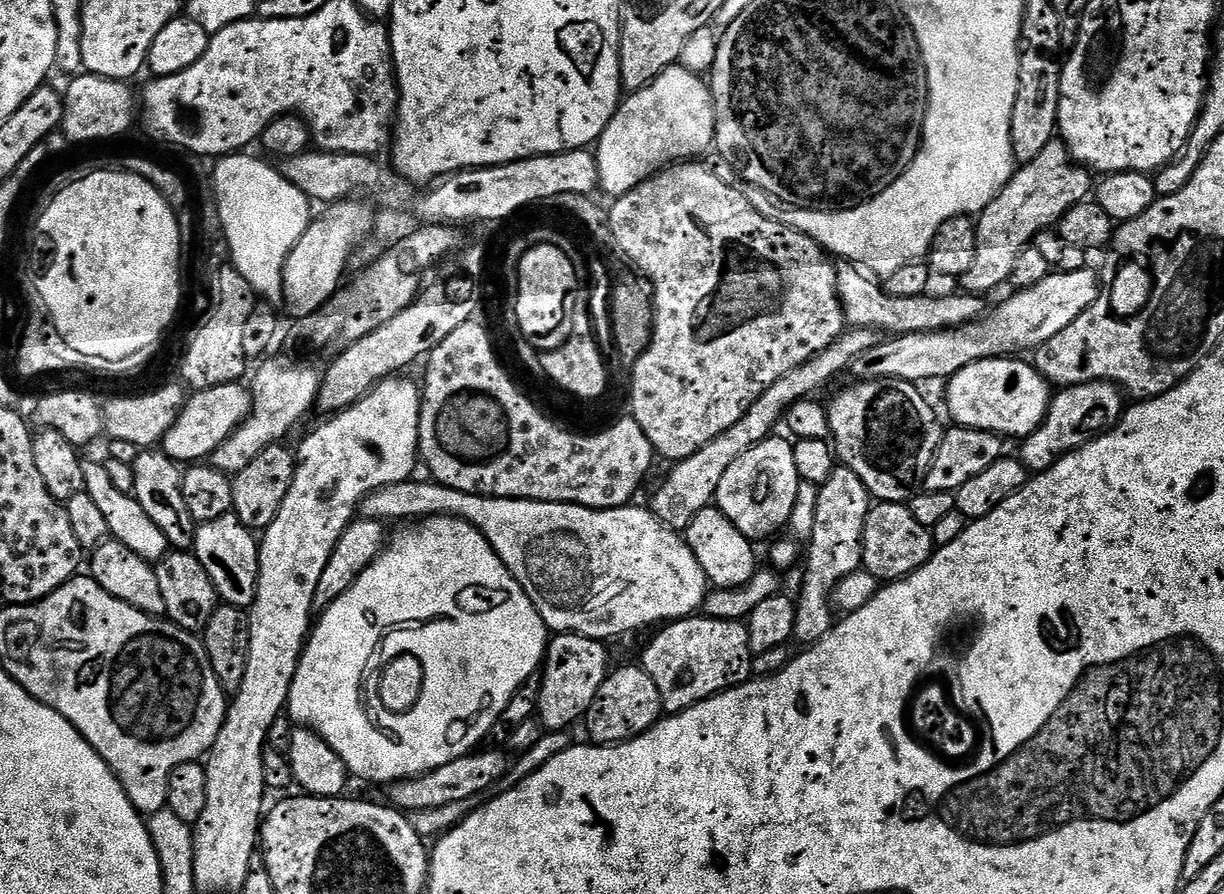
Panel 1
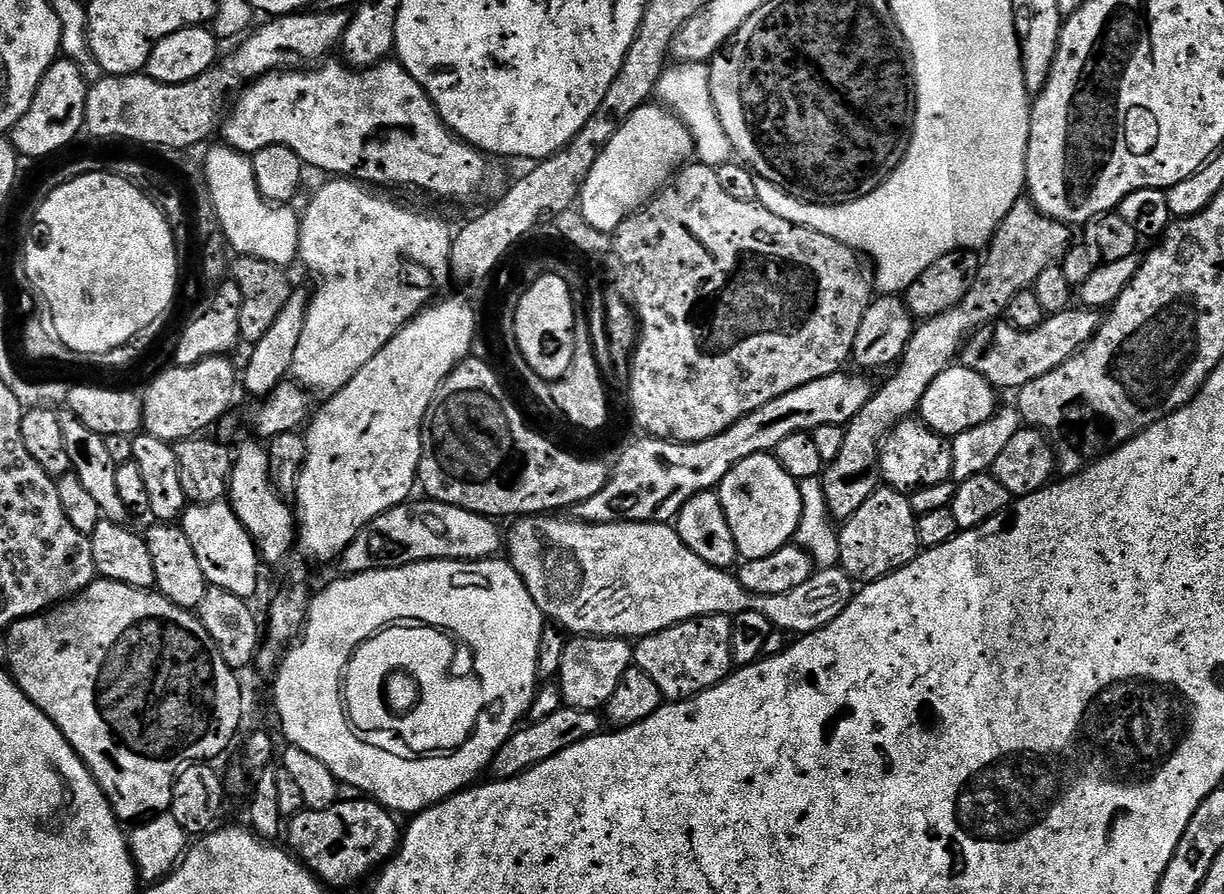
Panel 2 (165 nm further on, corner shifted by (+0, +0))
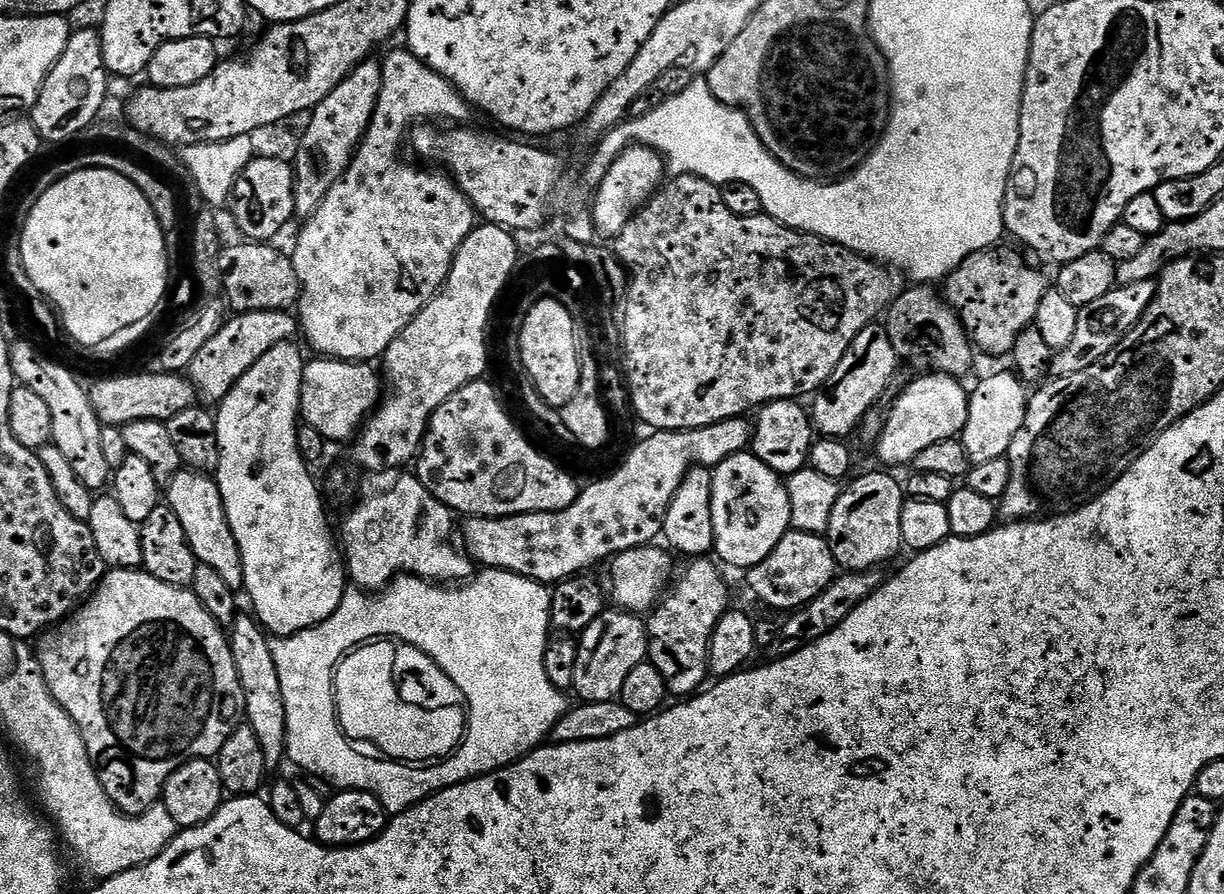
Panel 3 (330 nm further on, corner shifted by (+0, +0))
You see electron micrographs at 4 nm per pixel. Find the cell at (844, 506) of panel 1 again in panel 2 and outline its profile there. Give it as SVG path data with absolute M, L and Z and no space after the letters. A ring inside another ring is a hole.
M1027 198L1017 201L1010 214L1002 218L983 253L976 281L974 286L970 286L966 298L962 298L950 310L913 327L910 342L895 369L897 372L881 388L877 387L873 391L866 406L862 406L862 410L858 410L858 414L854 414L854 418L844 428L842 450L822 473L828 512L833 521L845 522L874 494L878 487L877 468L884 437L893 431L896 424L911 417L919 409L930 382L934 382L934 378L938 378L938 374L947 368L953 367L964 341L976 329L999 321L1006 306L1010 306L1010 298L1014 298L1014 294L1023 288L1032 288L1042 270L1052 264L1059 265L1069 248L1073 247L1072 232L1069 225L1043 216Z

